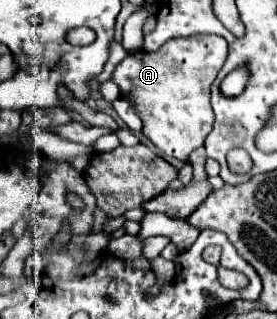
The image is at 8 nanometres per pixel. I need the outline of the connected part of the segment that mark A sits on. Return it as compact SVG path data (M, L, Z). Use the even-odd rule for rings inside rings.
M190 35L168 39L158 51L130 51L114 69L112 81L120 87L120 97L128 99L144 123L142 133L160 153L188 163L188 155L204 145L214 123L210 107L210 85L222 69L228 43L220 35Z

